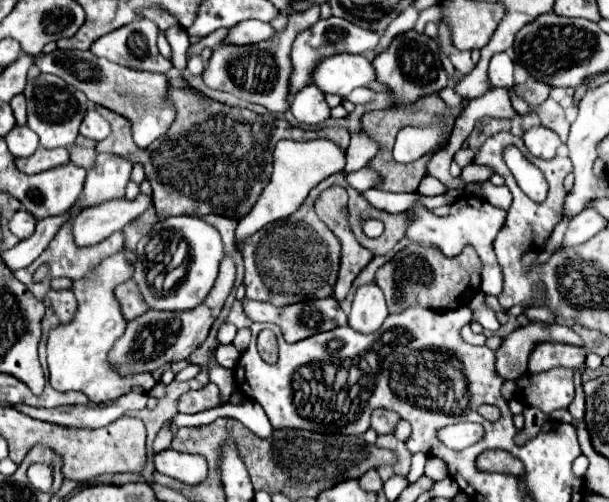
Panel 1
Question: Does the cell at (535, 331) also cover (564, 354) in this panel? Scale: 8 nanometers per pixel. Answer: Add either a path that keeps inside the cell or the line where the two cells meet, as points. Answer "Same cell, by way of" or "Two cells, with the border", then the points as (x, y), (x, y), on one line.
Two cells, with the border (528, 371), (530, 354), (536, 349), (536, 346), (544, 342), (583, 347)

